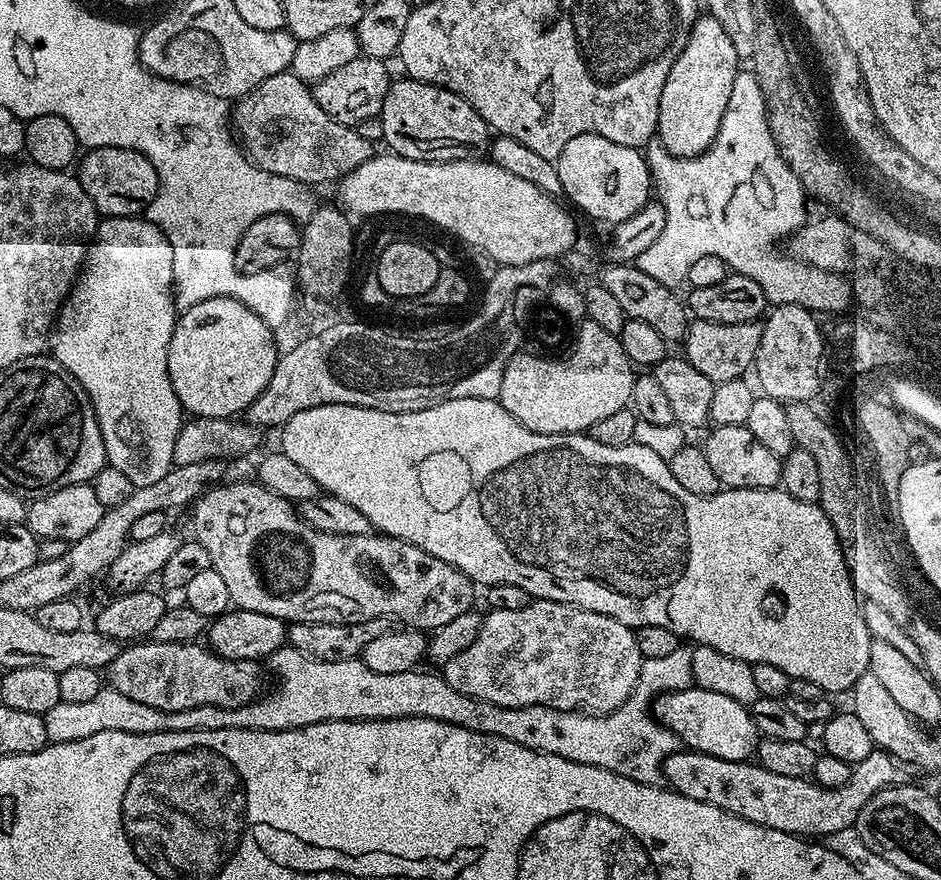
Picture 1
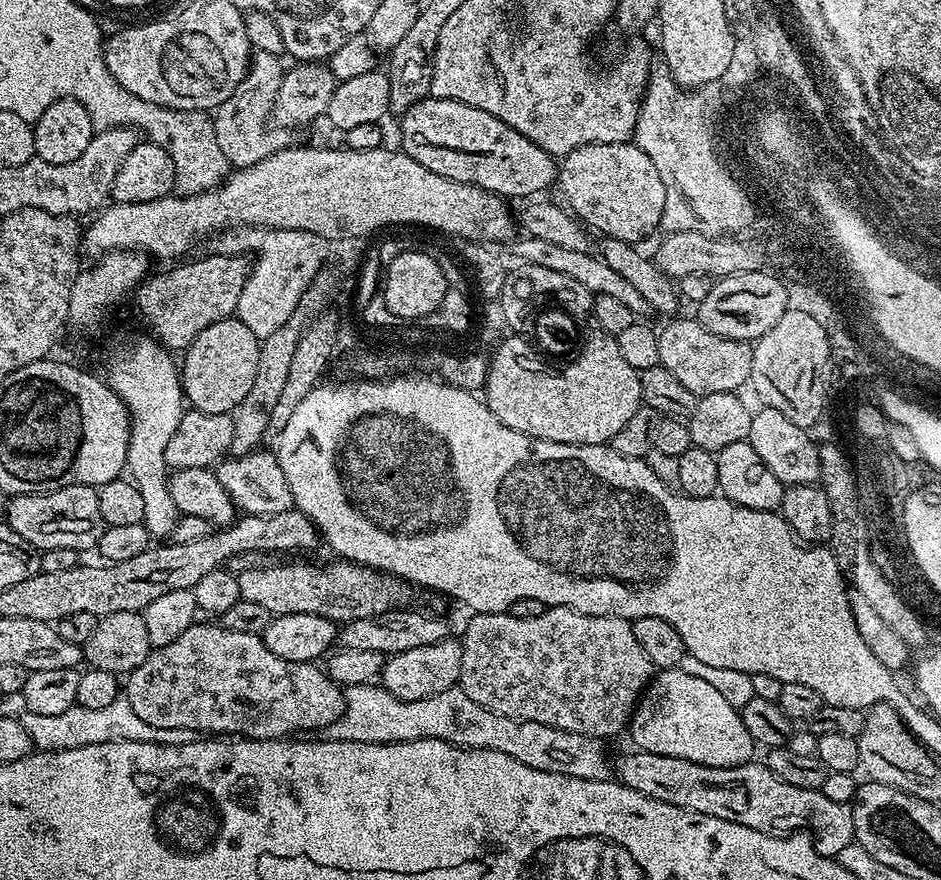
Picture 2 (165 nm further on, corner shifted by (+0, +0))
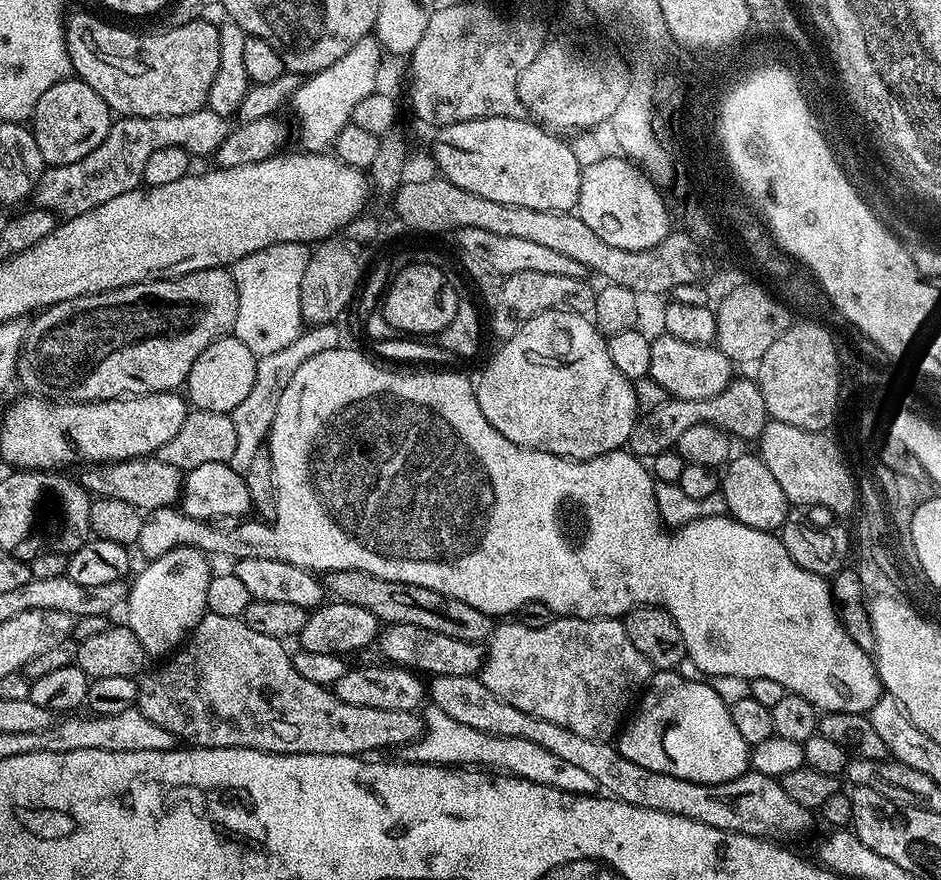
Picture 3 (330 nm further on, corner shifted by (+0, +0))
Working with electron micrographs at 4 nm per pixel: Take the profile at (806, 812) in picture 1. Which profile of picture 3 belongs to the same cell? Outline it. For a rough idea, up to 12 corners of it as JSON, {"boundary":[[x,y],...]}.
{"boundary":[[433,676],[434,707],[473,730],[526,738],[601,793],[761,838],[804,836],[813,809],[749,770],[703,784],[622,758],[486,690]]}

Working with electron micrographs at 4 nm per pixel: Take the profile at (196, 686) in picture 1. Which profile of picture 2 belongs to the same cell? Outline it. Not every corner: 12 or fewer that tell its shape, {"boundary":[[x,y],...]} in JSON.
{"boundary":[[195,622],[122,692],[150,726],[282,740],[344,715],[323,667]]}

